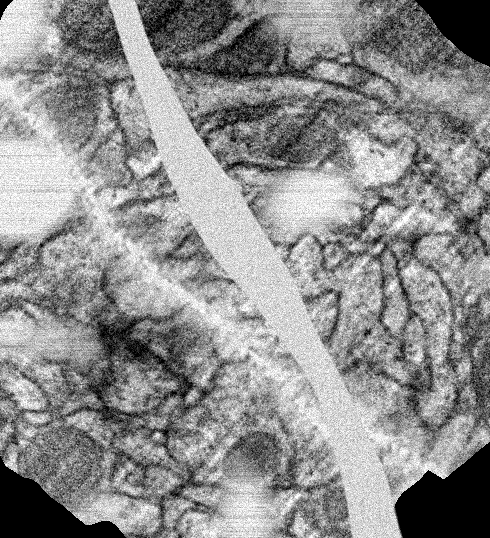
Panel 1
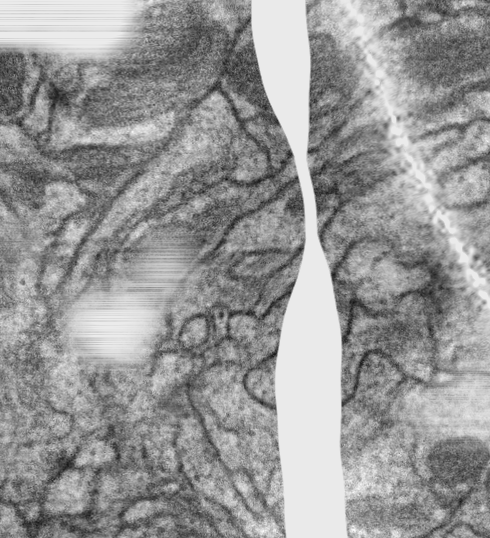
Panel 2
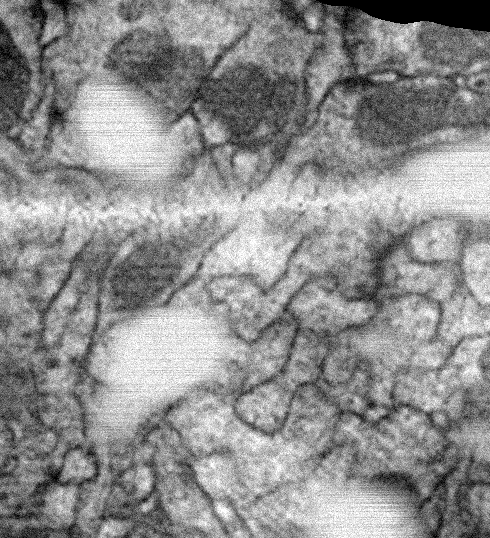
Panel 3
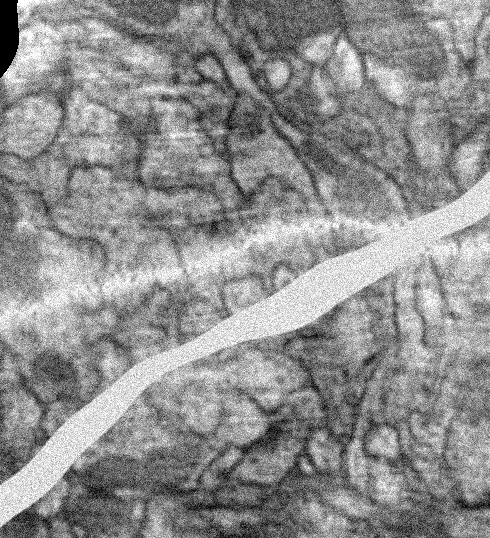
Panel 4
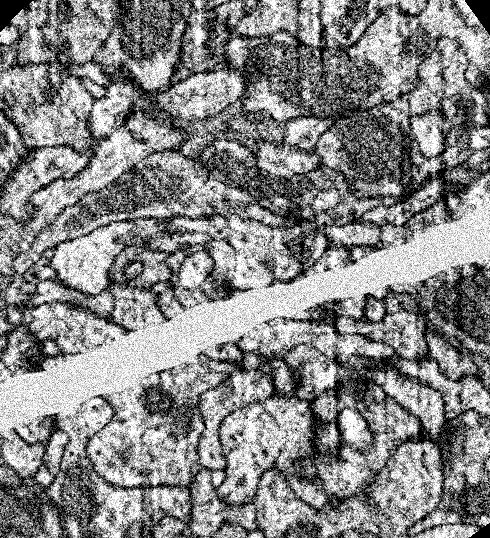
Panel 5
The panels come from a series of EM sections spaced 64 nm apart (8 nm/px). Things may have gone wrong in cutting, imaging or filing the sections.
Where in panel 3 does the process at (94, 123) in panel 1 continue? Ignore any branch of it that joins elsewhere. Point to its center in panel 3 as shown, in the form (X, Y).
(251, 94)

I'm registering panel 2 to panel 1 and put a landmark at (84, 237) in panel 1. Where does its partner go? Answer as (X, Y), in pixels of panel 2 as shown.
(369, 197)

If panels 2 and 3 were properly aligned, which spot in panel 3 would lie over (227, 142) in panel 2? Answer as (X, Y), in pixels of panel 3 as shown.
(189, 169)

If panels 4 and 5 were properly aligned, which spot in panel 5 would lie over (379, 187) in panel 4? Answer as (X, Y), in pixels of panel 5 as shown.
(173, 166)

